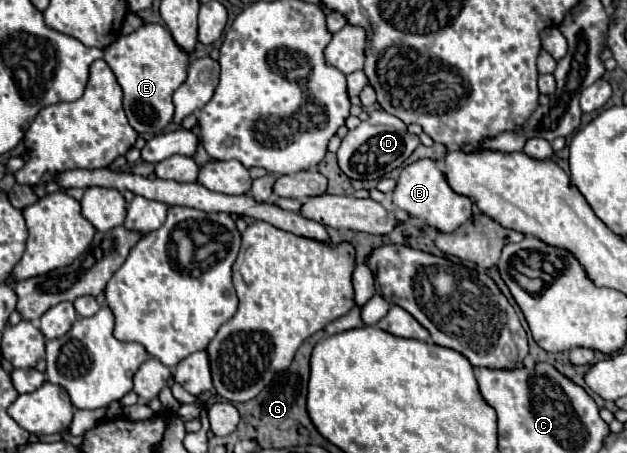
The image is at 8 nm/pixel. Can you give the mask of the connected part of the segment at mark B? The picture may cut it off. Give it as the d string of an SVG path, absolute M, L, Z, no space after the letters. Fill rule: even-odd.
M419 159L407 167L401 169L401 175L397 179L397 187L393 191L393 205L411 217L423 219L427 225L439 229L439 231L449 231L455 229L457 225L465 223L471 217L473 209L473 199L461 193L455 193L441 167L437 165L435 159Z

